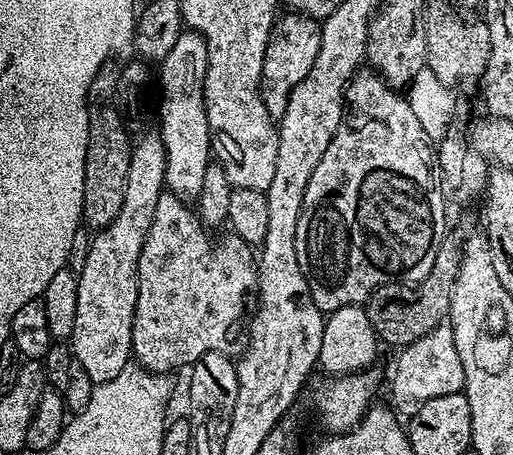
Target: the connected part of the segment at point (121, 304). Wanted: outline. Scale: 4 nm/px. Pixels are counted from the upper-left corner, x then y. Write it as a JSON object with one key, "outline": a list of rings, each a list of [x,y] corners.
{"outline":[[[152,131],[141,141],[132,146],[130,159],[130,175],[126,179],[126,199],[122,199],[122,211],[104,229],[99,230],[91,238],[89,254],[86,256],[86,267],[78,276],[78,311],[74,314],[74,331],[70,338],[75,364],[86,371],[93,386],[106,383],[118,376],[123,369],[129,368],[132,356],[132,328],[134,327],[134,311],[138,301],[138,255],[142,255],[142,247],[146,243],[146,235],[150,231],[150,223],[154,219],[154,207],[158,207],[158,199],[165,192],[164,175],[166,173],[166,151],[159,132]]]}

